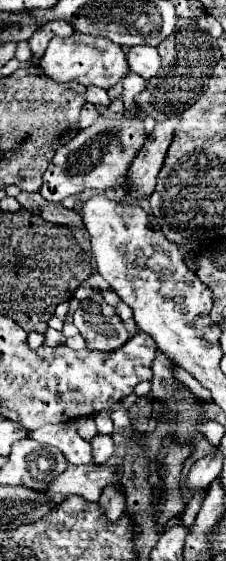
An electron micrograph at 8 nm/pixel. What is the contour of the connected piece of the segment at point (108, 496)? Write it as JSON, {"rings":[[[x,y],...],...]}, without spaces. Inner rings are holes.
{"rings":[[[104,488],[98,504],[104,510],[104,516],[108,518],[108,522],[118,522],[120,516],[124,514],[124,494],[118,490]]]}

